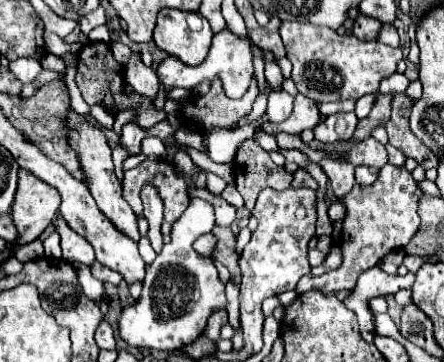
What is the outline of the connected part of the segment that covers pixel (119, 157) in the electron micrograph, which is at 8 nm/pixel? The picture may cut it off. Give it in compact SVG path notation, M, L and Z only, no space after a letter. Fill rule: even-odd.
M118 144L112 150L112 159L115 167L115 174L120 182L124 179L123 162L129 157L129 152Z

